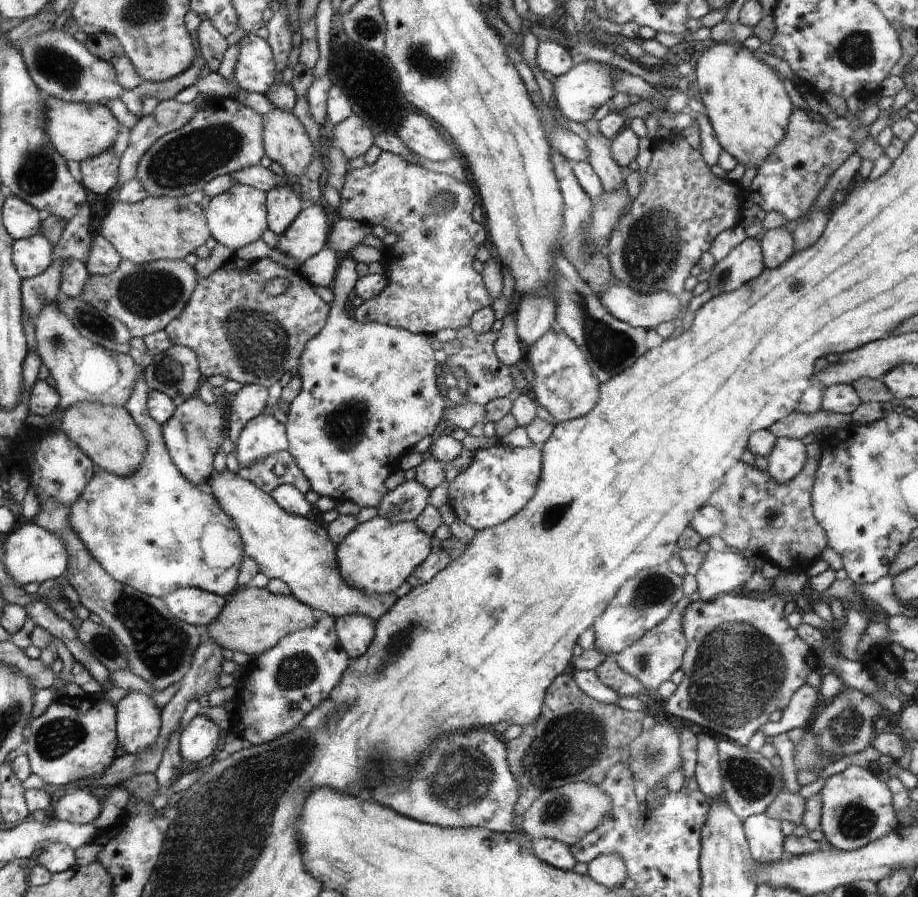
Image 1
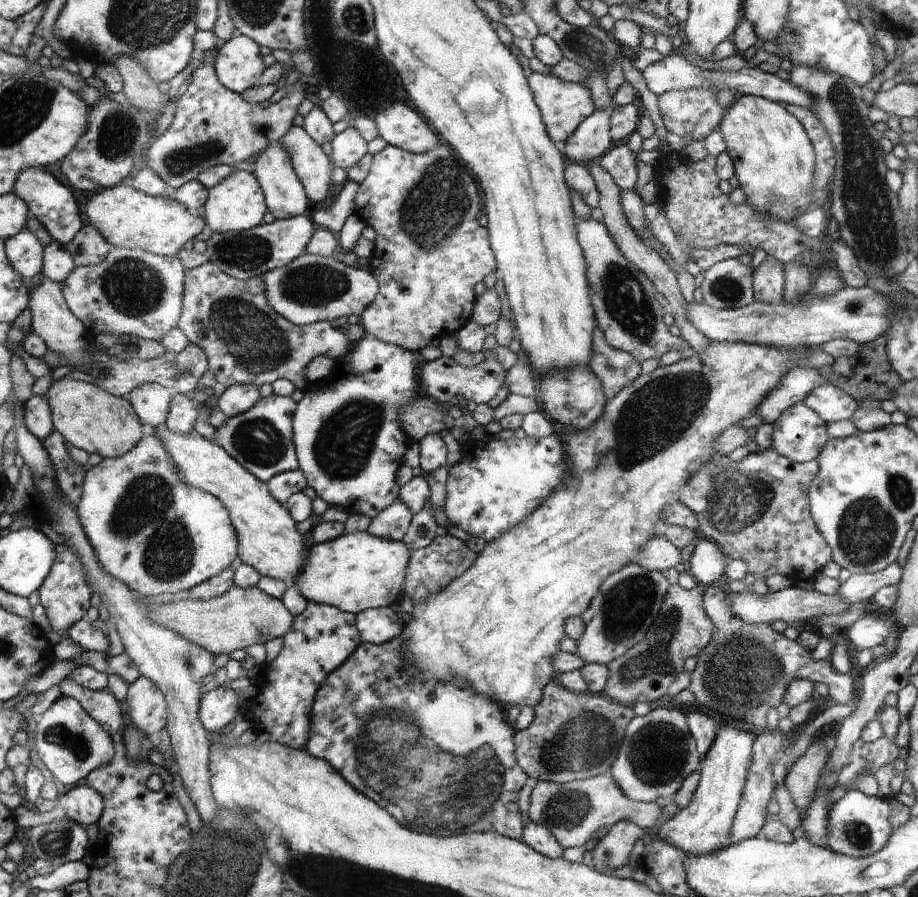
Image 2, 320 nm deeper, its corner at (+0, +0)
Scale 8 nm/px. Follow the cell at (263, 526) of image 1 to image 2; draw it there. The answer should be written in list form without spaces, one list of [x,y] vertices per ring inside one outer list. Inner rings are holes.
[[[165,426],[156,432],[162,437],[187,483],[223,502],[238,533],[238,558],[241,562],[256,569],[261,576],[278,578],[289,585],[296,582],[306,564],[302,557],[303,534],[298,532],[298,522],[288,509],[271,495],[270,486],[248,472],[224,447],[206,437],[194,433],[182,436]]]

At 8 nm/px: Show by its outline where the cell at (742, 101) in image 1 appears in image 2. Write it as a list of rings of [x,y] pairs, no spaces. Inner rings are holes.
[[[744,95],[725,111],[718,130],[724,135],[727,153],[734,163],[735,177],[739,180],[739,187],[746,194],[745,202],[752,208],[759,213],[792,223],[799,216],[798,210],[806,209],[814,202],[817,197],[813,189],[815,152],[802,123],[786,110],[783,103]]]

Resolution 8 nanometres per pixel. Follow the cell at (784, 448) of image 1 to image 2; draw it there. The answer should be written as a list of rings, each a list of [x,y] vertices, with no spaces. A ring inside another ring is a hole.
[[[803,402],[793,404],[773,422],[772,447],[792,462],[814,460],[828,442],[827,425]]]

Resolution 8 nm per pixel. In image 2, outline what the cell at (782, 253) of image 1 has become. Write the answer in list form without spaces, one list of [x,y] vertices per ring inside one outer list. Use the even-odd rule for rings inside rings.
[[[768,255],[753,272],[753,293],[756,301],[763,303],[784,302],[784,264]]]

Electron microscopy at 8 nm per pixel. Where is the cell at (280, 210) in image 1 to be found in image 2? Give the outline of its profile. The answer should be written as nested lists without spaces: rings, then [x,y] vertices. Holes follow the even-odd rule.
[[[280,141],[272,143],[262,154],[256,156],[254,173],[267,195],[268,210],[276,219],[289,219],[301,215],[306,210],[309,205],[306,189],[303,187],[299,175],[295,172],[290,153]]]

